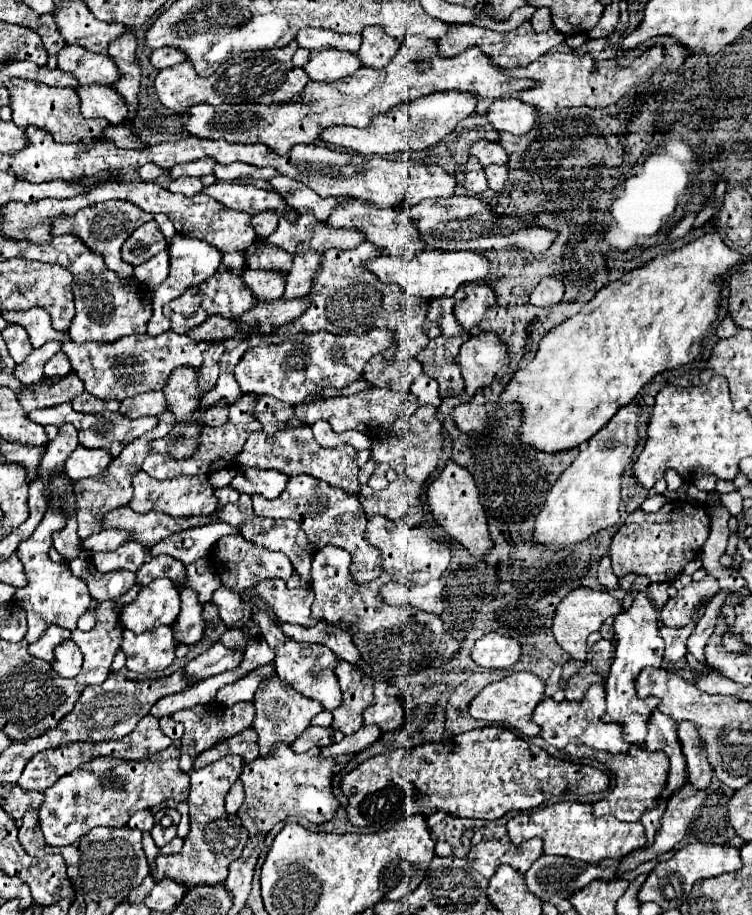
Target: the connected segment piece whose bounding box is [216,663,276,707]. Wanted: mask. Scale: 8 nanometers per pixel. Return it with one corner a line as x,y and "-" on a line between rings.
268,663
268,665
262,665
262,667
254,669
254,671
248,673
246,677
242,677
242,679
230,683
230,685
224,685
222,689
218,689
218,693
216,693
216,703
224,705
224,707
230,707
230,705
240,703
240,701
252,701
258,685
260,685
266,677
272,677
274,673
276,673
274,663

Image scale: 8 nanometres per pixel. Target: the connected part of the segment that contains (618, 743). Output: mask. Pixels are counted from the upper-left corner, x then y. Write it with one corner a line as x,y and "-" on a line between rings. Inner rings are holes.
594,683
588,691
584,701
578,705
576,701
562,701
556,703
550,697
544,697
540,705
534,709
532,719
542,727
542,739
556,747
564,749
568,743
573,742
577,745
586,745
592,749
612,751
612,753
626,753
630,749
630,743
624,741
624,725
622,723
604,723
600,717
604,715
604,687
600,683
-
584,707
584,709
582,709

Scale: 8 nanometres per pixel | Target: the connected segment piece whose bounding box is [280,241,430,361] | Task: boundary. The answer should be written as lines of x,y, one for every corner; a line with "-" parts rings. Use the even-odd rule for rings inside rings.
370,241
360,243
352,251
328,249
322,255
320,271
314,277
314,289
310,291
312,305
304,311
302,317
284,325
280,333
298,333
298,331
330,331
338,335
348,333
364,333
376,327
394,329
398,335
398,351
394,354
394,361
406,361
416,357
424,343
430,339
424,337
424,321
426,321
426,307
428,303
418,297
410,297
404,293
396,283
382,283
374,273
364,265
368,259
374,259
382,249

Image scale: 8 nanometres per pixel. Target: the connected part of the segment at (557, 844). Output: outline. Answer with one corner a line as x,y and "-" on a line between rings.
560,801
560,803
540,807
540,809
522,811
508,819
506,829
508,829
512,843
516,845
532,837
540,837
544,841
546,855
562,855
562,857
582,859
588,863
598,863
600,859
620,859
634,849
646,847
648,843
642,823
628,825
608,815
596,819
592,815
592,805
578,803
578,801

